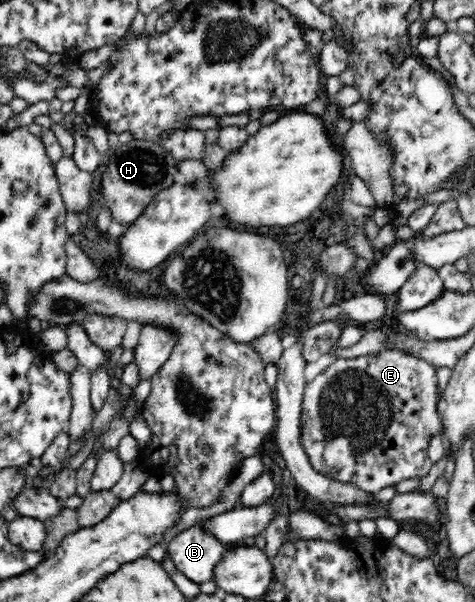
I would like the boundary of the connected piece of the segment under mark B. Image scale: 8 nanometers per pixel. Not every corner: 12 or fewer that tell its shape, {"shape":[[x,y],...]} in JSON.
{"shape":[[201,519],[171,539],[178,571],[211,579],[226,547]]}

